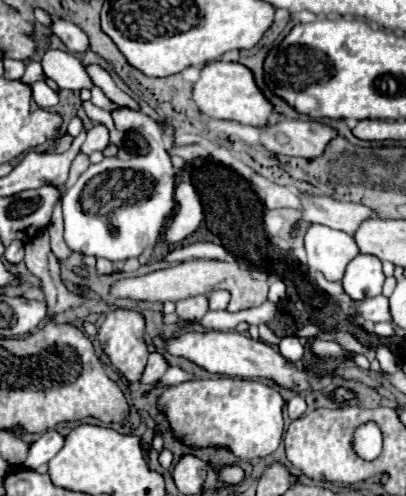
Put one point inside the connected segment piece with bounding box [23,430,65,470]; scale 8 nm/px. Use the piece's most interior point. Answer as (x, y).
(42, 450)

